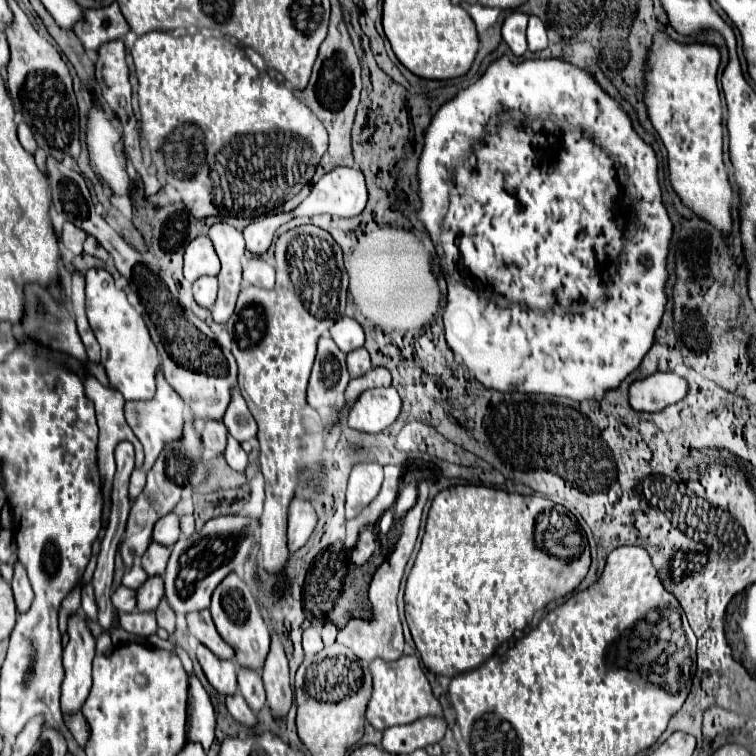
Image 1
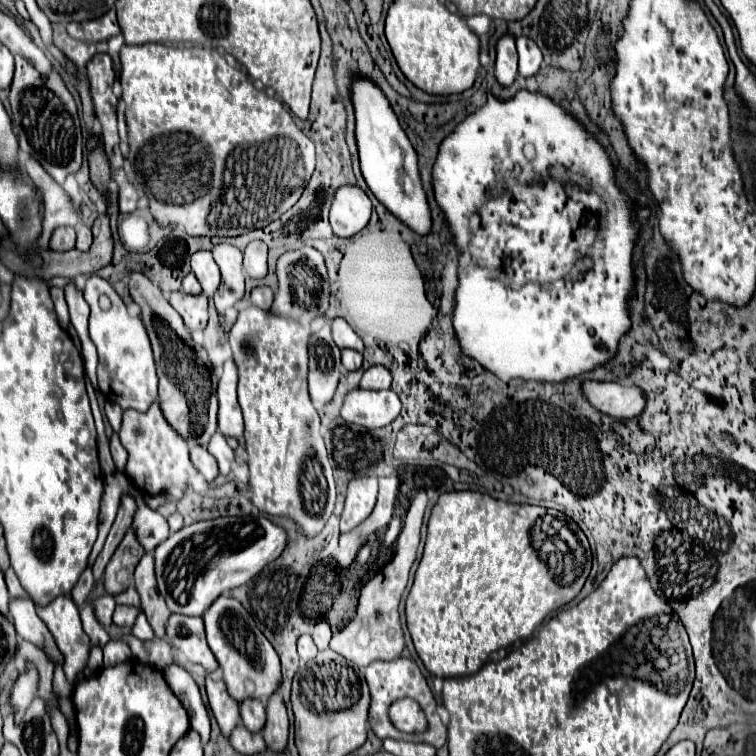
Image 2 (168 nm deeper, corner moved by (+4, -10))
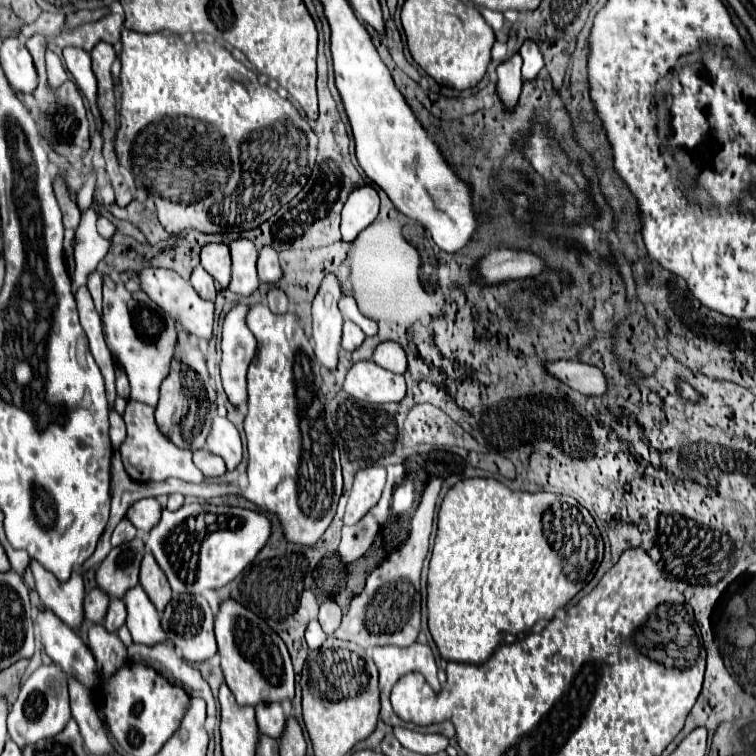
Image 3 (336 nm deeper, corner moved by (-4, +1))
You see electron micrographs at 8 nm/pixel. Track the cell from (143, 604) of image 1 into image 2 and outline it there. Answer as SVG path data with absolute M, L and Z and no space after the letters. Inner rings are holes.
M117 606L113 614L113 622L117 626L133 626L137 620L137 612L139 608L133 608L133 606Z

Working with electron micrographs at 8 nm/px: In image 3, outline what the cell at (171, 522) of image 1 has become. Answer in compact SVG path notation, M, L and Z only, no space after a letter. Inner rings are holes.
M139 499L127 509L125 517L141 533L149 533L149 529L153 529L153 525L157 525L157 521L161 519L161 505L155 499Z

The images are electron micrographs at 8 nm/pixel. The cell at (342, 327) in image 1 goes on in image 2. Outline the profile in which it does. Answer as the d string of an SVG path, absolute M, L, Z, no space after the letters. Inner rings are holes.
M335 318L335 320L333 320L333 340L335 340L335 344L337 344L341 350L351 348L351 350L363 352L363 342L361 342L361 338L355 334L355 330L353 330L343 318Z

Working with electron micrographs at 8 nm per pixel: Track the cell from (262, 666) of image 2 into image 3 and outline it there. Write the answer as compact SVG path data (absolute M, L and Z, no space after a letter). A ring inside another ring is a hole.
M225 601L215 617L215 637L221 655L225 683L239 705L281 703L295 695L295 673L283 639L255 613L235 601Z

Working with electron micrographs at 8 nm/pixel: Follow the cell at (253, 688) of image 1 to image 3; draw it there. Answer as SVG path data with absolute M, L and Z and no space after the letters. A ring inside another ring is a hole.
M261 703L255 707L257 711L257 725L259 725L259 731L267 737L273 737L273 739L281 739L283 731L285 731L285 713L283 713L283 707L281 703Z

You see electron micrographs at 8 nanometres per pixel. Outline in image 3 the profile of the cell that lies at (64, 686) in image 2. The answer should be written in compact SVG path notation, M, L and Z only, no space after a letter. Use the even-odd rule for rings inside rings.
M41 665L23 685L19 691L17 701L11 707L7 717L9 735L11 739L23 749L27 743L53 737L63 731L67 721L71 719L69 711L69 693L67 693L67 675L61 671L59 665Z

